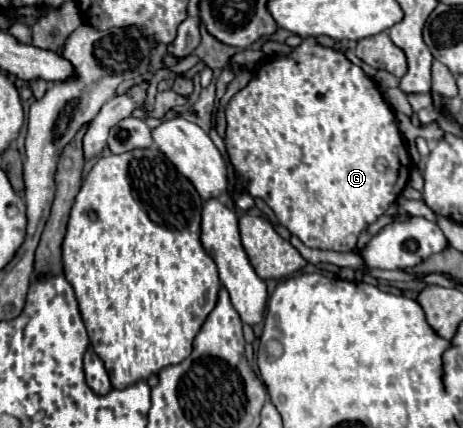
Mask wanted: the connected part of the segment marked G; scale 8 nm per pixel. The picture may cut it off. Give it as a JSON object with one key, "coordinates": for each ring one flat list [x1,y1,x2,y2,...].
{"coordinates":[[311,37,303,39,303,43,291,55,287,55,287,57,271,57,271,59,263,61,257,67,255,77,249,81,249,85,245,89,241,89,231,99,231,103,227,105,227,137,225,137,225,145,227,145,229,161,233,163,235,171,247,183,247,191,253,197,261,197,273,209,279,223,283,227,287,227,293,235,297,235,307,247,323,249,323,251,339,251,339,253,355,251,361,231,365,231,371,223,375,223,387,211,387,207,393,201,397,201,397,197,401,195,403,187,409,181,409,171,411,171,411,157,409,157,409,153,407,153,407,149,403,145,403,137,399,133,395,113,387,105,387,101,383,99,377,83,371,81,369,77,365,77,363,69,353,65,341,51,321,47]]}

